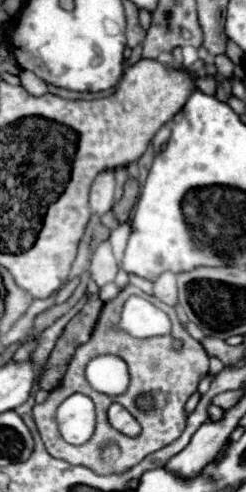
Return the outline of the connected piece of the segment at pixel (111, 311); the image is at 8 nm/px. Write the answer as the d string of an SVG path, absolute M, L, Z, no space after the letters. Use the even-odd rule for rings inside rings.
M127 285L125 289L121 289L121 293L107 301L101 309L101 315L99 315L99 321L95 325L95 331L91 335L91 339L87 343L83 343L81 347L77 347L77 351L73 353L71 357L71 363L59 383L59 387L55 387L49 397L45 399L45 403L41 405L35 405L33 411L31 411L31 417L37 425L37 431L47 447L47 453L49 455L55 455L55 459L63 459L71 465L83 465L83 467L89 467L93 469L95 473L99 475L107 475L107 473L123 473L127 469L131 469L133 465L137 465L143 457L147 457L149 453L153 451L159 451L161 447L173 443L181 433L183 433L183 427L187 423L187 413L185 413L185 403L187 399L197 391L197 383L203 375L207 375L207 369L209 369L209 355L205 353L205 349L201 347L199 341L195 341L179 323L177 315L175 315L175 309L173 307L167 307L165 303L161 303L159 299L155 299L153 295L145 295L141 289L133 287L133 285ZM131 295L139 295L139 297L145 297L147 301L151 301L153 305L157 305L159 309L163 309L171 323L173 323L173 329L169 335L163 335L163 337L149 337L149 339L135 339L131 337L129 333L125 331L119 331L117 329L117 323L119 323L119 317L121 317L121 309L123 309L123 303L127 301L127 297ZM173 341L181 341L181 347L175 349L173 347ZM99 355L117 355L121 357L127 367L129 367L129 387L123 395L115 395L115 401L121 403L123 407L131 407L131 415L139 421L139 425L143 427L141 435L137 439L129 439L125 437L123 433L115 431L109 423L107 423L107 407L113 403L113 397L111 395L105 395L105 393L99 393L95 391L89 381L85 379L85 367L87 363L93 359L93 357L99 357ZM73 393L83 393L83 395L89 395L95 403L95 409L97 409L97 429L95 429L95 435L81 447L75 447L75 445L69 445L63 437L59 437L59 429L57 429L57 423L55 423L55 411L57 407ZM141 393L149 393L153 395L155 399L155 407L145 413L141 409L135 407L135 397L141 395ZM103 443L115 443L119 445L121 449L121 455L117 461L103 461L103 455L99 455L99 447L103 447Z

